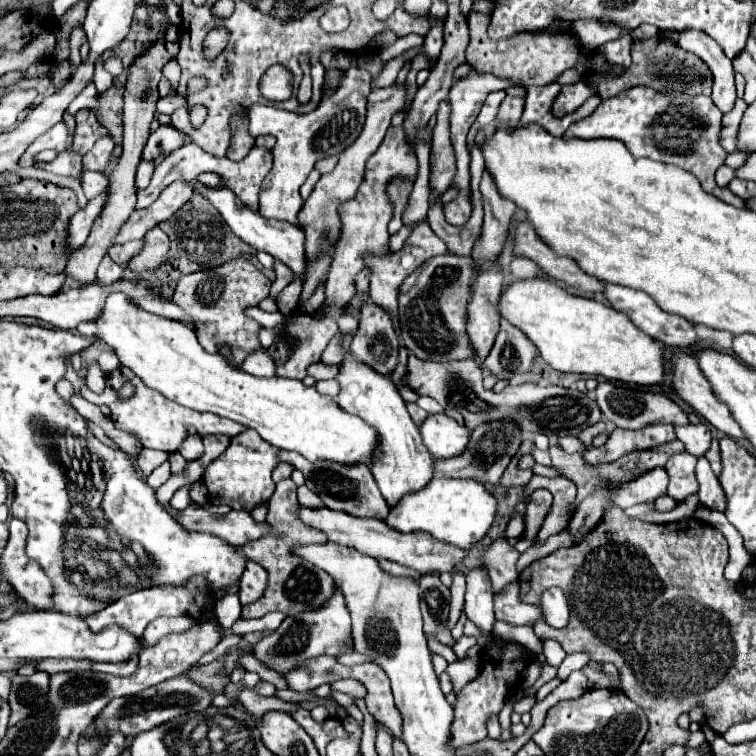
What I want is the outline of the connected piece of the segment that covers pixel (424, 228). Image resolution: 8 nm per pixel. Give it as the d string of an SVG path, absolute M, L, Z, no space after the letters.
M419 223L411 235L407 237L407 241L403 243L403 249L397 253L389 253L389 255L367 255L365 257L365 269L371 271L371 285L369 285L369 295L371 301L375 301L377 305L385 307L391 315L393 315L393 323L397 327L397 295L399 295L399 285L403 281L403 277L411 275L419 265L423 265L423 261L435 257L435 255L443 255L447 253L447 245L443 239L439 239L433 229L429 227L429 223Z

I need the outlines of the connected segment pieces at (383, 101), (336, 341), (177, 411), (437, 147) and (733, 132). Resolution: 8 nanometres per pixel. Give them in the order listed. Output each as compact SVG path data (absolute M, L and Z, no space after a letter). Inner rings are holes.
M391 85L387 89L375 89L375 91L371 91L371 95L367 99L367 121L363 125L361 135L357 137L357 141L353 145L349 145L339 155L339 163L333 169L333 173L323 175L319 179L319 183L315 185L313 193L309 195L309 199L305 201L301 213L299 213L299 223L301 223L301 229L305 231L305 251L307 251L307 273L303 277L301 301L309 299L309 295L319 287L321 277L331 267L335 245L337 245L337 239L339 239L339 233L341 233L341 221L339 221L339 213L337 213L339 203L355 197L355 191L363 183L363 173L365 173L367 159L381 145L381 141L385 137L385 131L391 125L391 117L397 111L403 111L403 107L405 107L405 87Z
M338 333L330 341L322 354L321 362L327 365L339 365L344 358L342 349L343 335Z
M117 367L111 375L109 375L109 381L107 381L107 389L105 393L101 395L95 395L93 391L89 391L85 385L81 387L81 395L95 403L95 405L109 405L113 409L113 423L117 429L125 431L125 433L131 433L135 437L139 437L141 445L143 447L149 447L149 449L159 449L159 451L167 451L167 453L175 453L179 449L179 445L185 441L185 427L187 425L195 425L197 427L197 433L201 437L207 437L207 435L229 435L229 437L235 437L239 433L243 433L247 427L245 425L239 425L235 421L227 421L225 417L217 417L217 415L211 415L211 413L199 413L199 411L193 411L193 409L187 409L183 405L177 405L175 401L169 401L167 397L163 397L159 391L143 385L143 381L139 381L135 375L131 379L131 373L127 373L127 369L123 371L123 367ZM125 381L133 381L135 383L135 397L127 399L127 401L119 401L117 399L117 389L125 383Z
M441 103L437 111L437 125L431 143L431 185L435 191L445 193L455 177L455 155L449 139L449 103Z
M743 99L735 101L735 107L731 109L731 113L723 115L723 123L721 123L721 137L719 143L727 153L735 151L735 139L737 139L737 131L739 131L739 123L743 117L743 111L747 109L747 105L743 103Z

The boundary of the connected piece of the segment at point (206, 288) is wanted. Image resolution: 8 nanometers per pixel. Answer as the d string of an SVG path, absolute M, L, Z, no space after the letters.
M237 258L223 263L217 269L205 269L191 275L183 275L175 287L173 301L191 317L207 321L205 325L197 327L197 339L203 345L203 349L209 353L217 353L221 345L229 345L231 359L227 361L237 367L245 361L249 353L261 347L257 339L259 323L249 319L241 309L259 305L265 297L269 297L269 287L271 281L267 279L267 275L263 275L251 261Z

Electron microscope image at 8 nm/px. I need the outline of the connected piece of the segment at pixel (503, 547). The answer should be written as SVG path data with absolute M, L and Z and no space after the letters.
M497 539L489 551L485 553L483 565L489 567L489 577L491 577L491 587L493 593L503 591L503 587L511 581L517 581L519 573L517 573L517 563L519 559L519 551L511 545L507 545L505 539Z

